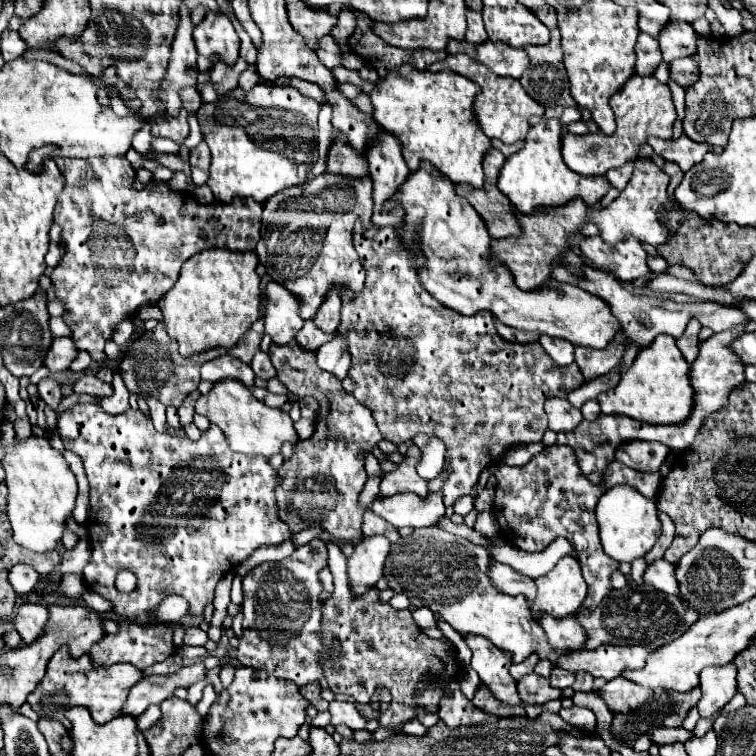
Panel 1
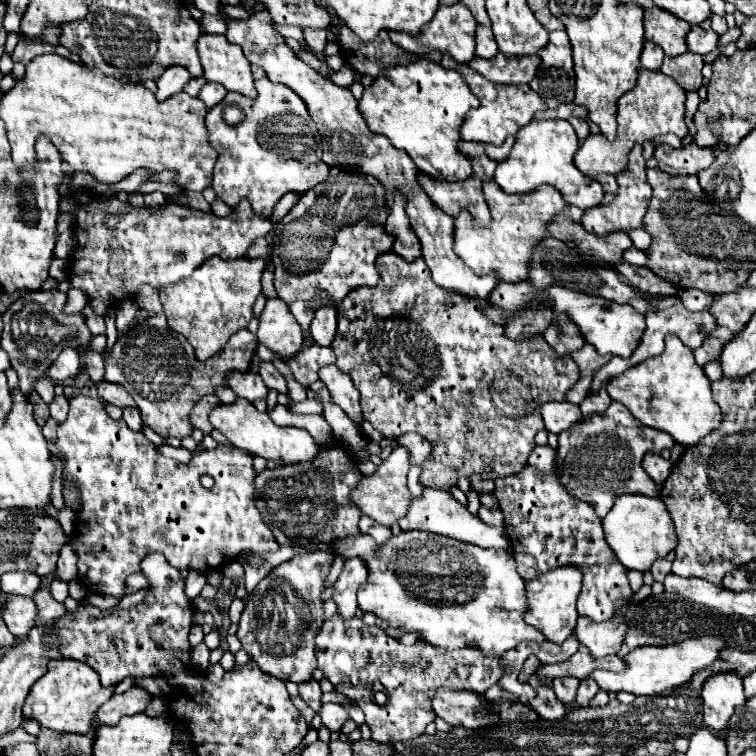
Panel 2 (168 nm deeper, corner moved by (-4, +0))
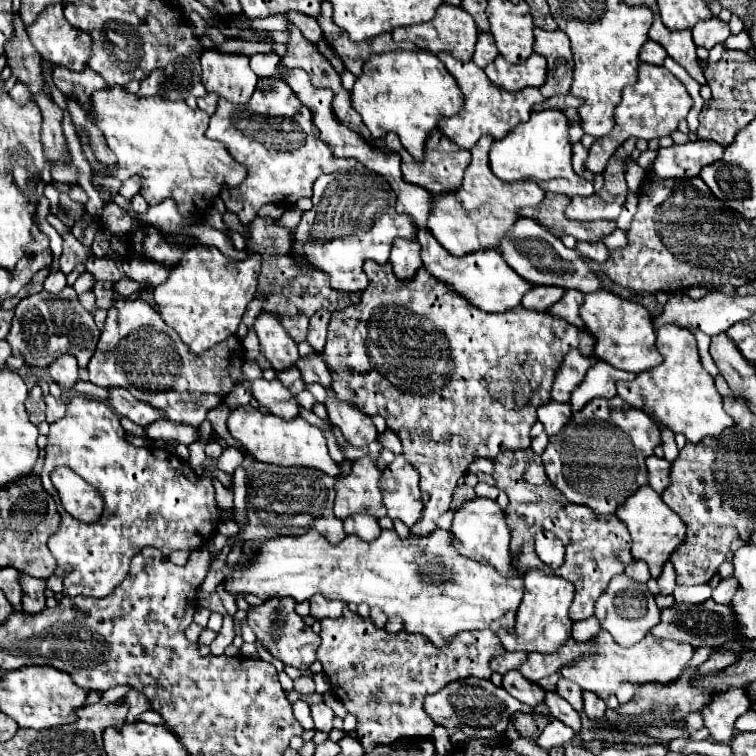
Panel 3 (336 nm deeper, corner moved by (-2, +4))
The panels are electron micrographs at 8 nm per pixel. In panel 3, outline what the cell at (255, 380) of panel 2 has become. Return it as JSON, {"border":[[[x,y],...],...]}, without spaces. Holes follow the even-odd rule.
{"border":[[[254,379],[248,383],[248,387],[254,391],[254,397],[258,403],[268,407],[272,415],[282,417],[284,421],[292,421],[300,415],[300,403],[294,393],[290,393],[278,379],[266,381],[266,379]]]}

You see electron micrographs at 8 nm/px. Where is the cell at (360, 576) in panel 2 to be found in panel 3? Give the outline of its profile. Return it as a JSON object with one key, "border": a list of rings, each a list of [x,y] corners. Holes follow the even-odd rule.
{"border":[[[318,595],[310,599],[310,615],[318,621],[324,617],[332,617],[332,619],[340,617],[342,607],[346,607],[342,599],[330,599],[330,597],[318,597]]]}

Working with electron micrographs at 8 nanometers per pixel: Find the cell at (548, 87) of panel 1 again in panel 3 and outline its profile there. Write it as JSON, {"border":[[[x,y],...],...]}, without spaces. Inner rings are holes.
{"border":[[[534,27],[534,51],[548,61],[548,81],[540,89],[544,97],[568,95],[572,83],[572,51],[564,31],[544,31]]]}

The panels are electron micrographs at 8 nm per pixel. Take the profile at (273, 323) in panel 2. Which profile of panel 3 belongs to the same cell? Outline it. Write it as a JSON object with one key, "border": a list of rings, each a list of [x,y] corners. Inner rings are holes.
{"border":[[[260,313],[254,331],[260,341],[260,353],[268,359],[274,371],[284,371],[298,361],[298,347],[290,341],[290,335],[284,331],[280,321],[270,313]]]}

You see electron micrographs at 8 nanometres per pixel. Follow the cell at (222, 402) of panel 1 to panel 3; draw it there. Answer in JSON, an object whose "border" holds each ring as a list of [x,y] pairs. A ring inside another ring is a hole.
{"border":[[[244,405],[230,413],[228,429],[232,437],[238,439],[242,447],[248,449],[262,463],[272,463],[280,467],[312,467],[330,477],[336,477],[340,473],[340,465],[328,453],[324,433],[318,427],[306,423],[302,417],[294,421],[284,421],[272,413],[262,415],[252,405]]]}

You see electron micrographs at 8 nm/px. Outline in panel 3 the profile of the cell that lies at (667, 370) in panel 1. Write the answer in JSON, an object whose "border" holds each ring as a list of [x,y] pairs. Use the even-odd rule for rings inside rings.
{"border":[[[662,325],[658,329],[658,351],[664,355],[664,361],[658,367],[638,373],[634,381],[618,383],[618,395],[632,407],[656,415],[660,423],[668,425],[674,433],[682,433],[690,443],[698,443],[704,437],[718,437],[724,429],[734,427],[734,419],[726,415],[714,377],[700,363],[694,335],[684,331],[688,329]]]}

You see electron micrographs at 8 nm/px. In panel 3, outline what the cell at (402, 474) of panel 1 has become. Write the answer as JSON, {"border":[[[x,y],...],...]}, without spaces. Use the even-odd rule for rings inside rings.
{"border":[[[370,457],[352,463],[350,475],[338,477],[334,483],[336,501],[334,515],[338,519],[346,519],[352,513],[370,513],[372,517],[384,517],[386,509],[382,507],[382,493],[378,489],[380,471]]]}

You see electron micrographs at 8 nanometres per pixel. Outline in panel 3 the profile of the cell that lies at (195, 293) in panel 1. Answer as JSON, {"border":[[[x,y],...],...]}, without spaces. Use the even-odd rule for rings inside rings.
{"border":[[[194,247],[172,269],[170,279],[154,289],[158,311],[192,353],[202,353],[212,345],[234,335],[240,319],[256,293],[258,267],[248,267],[246,261],[234,261],[222,255],[206,261],[206,247]]]}

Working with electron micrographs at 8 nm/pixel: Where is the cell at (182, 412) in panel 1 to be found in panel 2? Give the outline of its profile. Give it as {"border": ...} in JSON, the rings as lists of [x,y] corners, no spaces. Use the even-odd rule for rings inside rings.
{"border":[[[206,395],[206,397],[202,397],[202,399],[194,405],[194,409],[192,409],[192,413],[190,413],[190,421],[192,421],[192,427],[194,427],[194,429],[200,429],[200,431],[204,431],[204,433],[210,433],[210,431],[212,431],[212,425],[210,425],[210,421],[208,421],[208,413],[210,413],[210,409],[212,409],[216,403],[218,403],[218,399],[216,399],[214,395]]]}

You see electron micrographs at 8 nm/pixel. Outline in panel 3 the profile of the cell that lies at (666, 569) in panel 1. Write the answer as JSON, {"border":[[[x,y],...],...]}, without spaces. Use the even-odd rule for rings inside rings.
{"border":[[[678,585],[674,591],[674,599],[676,603],[690,603],[690,605],[698,605],[710,599],[712,589],[708,585],[694,585],[694,587],[684,587]]]}

